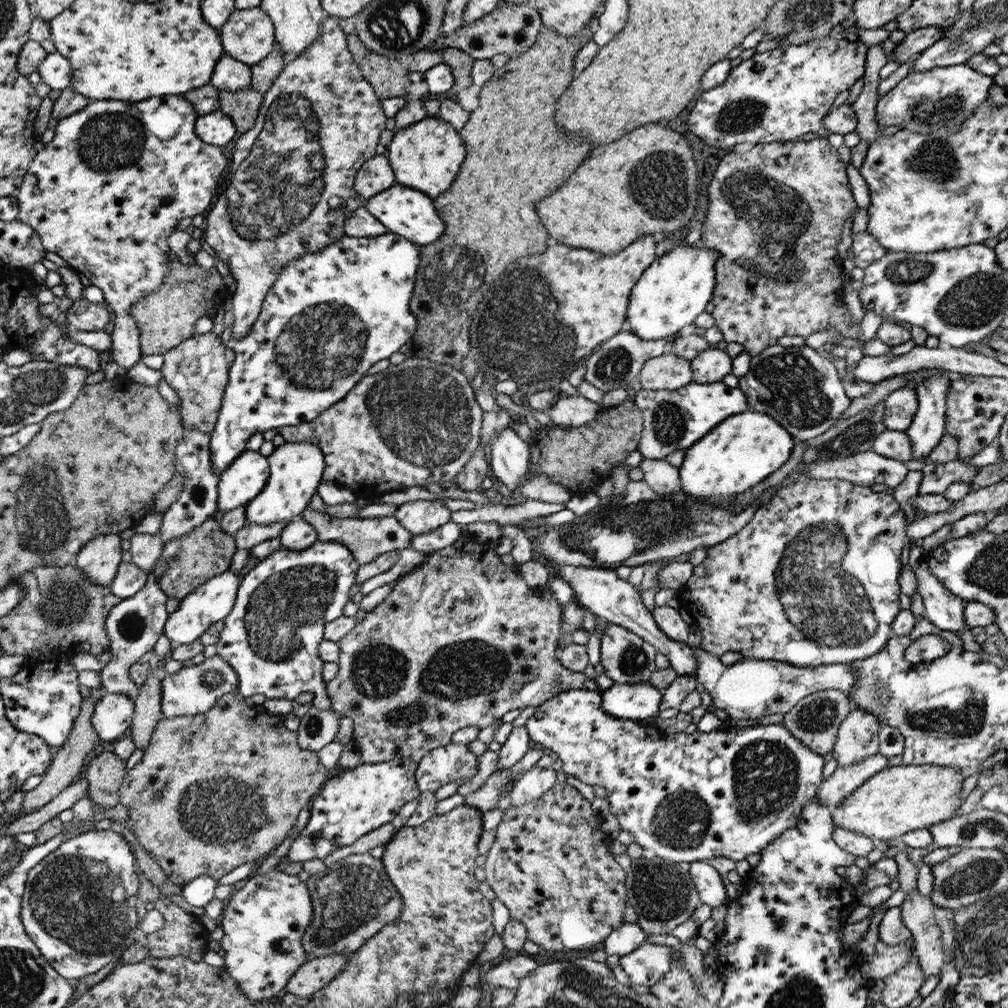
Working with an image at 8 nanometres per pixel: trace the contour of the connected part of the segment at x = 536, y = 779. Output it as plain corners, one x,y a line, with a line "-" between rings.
537,766
527,770
524,776
516,782
509,794
510,804
513,806
524,806
532,804
544,791
550,789
557,783
557,772
554,769
540,768

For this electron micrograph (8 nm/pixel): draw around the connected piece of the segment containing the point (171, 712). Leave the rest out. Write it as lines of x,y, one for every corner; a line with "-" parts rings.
221,656
201,658
193,666
183,667
178,673
166,676
163,681
163,695
161,707
163,716
174,718
177,716
201,715
210,711
214,703
226,693
233,693
238,689
238,675

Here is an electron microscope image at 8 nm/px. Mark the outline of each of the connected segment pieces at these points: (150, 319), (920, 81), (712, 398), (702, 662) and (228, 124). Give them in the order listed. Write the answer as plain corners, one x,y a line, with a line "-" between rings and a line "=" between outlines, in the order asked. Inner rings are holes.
172,260
169,274
159,289
152,294
141,298
130,312
137,321
141,330
141,351
144,355
164,354
172,347
196,335
194,324
202,316
212,316
218,304
208,304
224,298
224,282
218,276
216,266
211,269
202,269
197,264
184,266
180,261
-
206,302
206,304
204,304
=
968,64
912,71
888,94
880,97
875,109
875,120
881,129
900,126
906,132
927,134
942,128
956,130
980,104
986,102
989,89
996,85
994,76
978,74
=
722,381
712,384
691,382
672,391
640,389
633,401
643,416
643,431
637,449
643,458
652,460
664,460
675,450
689,449
725,418
750,408
747,396
738,387
729,388
=
700,647
693,649
696,658
698,659
696,679
698,683
703,684
708,692
712,696
712,703
715,708
725,710
727,716
736,721
738,720
757,720
764,718
764,716
770,716
770,714
786,714
801,698
814,694
815,692
838,690
842,691
852,702
852,708
854,708
855,698
851,692
854,690
854,684
856,684
856,669
852,667
851,663
844,664
821,664
816,667
798,667
788,664
787,662
777,660
764,660
757,658
743,657
731,666
724,665
719,657
712,656
707,652
704,652
=
215,110
212,114
200,116
196,124
197,134
208,144
224,147
236,136
237,128
232,122
225,112

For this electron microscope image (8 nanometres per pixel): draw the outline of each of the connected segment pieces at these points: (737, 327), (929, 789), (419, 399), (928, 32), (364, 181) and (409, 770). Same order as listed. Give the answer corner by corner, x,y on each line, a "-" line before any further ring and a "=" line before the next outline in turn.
818,137
809,142
789,141
786,143
773,142
754,145
743,154
728,153
723,156
714,172
714,178
710,182
710,192
708,198
710,203
706,213
706,219
701,229
701,238
698,245
705,245
706,248
715,248
719,254
719,259
715,262
715,283
712,293
712,304
714,309
711,315
714,317
715,326
718,326
724,335
724,340
729,342
738,342
753,356
764,350
767,346
776,344
779,338
784,336
801,336
808,337
810,334
822,333
826,331
827,326
837,326
836,331
844,337
841,343
854,342
860,337
861,323
855,323
852,314
844,303
842,276
842,260
838,256
838,244
842,240
842,228
844,222
855,214
856,205
852,188
850,187
849,178
845,169
845,164
841,161
839,152
832,147
827,139
=
929,764
886,767
832,810
832,822
836,827
860,832
875,842
892,840
916,829
928,829
958,813
964,802
960,797
964,780
963,774
954,767
=
408,358
398,365
390,365
385,370
379,373
366,376
365,379
360,380
358,384
338,403
334,403
328,411
318,416
318,418
311,420
309,423
302,423
293,427
282,427
277,430
285,442
303,442
303,441
317,441
320,444
321,451
325,453
325,470
324,480
327,482
344,485
355,493
358,498
360,496
370,498
378,498
386,492
402,490
410,488
411,486
422,486
427,484
434,484
446,482
448,480
456,480
456,476
464,468
465,464
473,458
473,454
478,449
478,442
480,442
480,428
482,428
482,414
478,406
479,402
474,400
474,392
466,380
464,374
460,374
458,370
454,370
454,366
450,364
438,364
430,359
=
926,26
904,35
903,40
896,44
892,52
892,61
900,65
908,62
914,54
923,53
940,38
942,26
=
386,154
375,156
356,173
354,191
358,192
358,195
366,202
380,192
392,188
394,186
392,169
=
398,756
378,764
361,762
354,769
338,769
311,804
310,820
290,844
286,859
302,863
312,858
323,860
335,850
350,846
362,836
392,822
406,802
419,797
416,774
417,761
412,756

